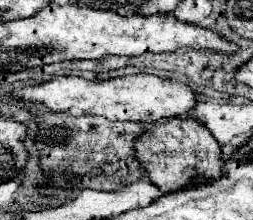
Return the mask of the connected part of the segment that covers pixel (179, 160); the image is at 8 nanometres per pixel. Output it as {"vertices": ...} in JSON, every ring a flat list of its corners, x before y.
{"vertices":[[174,116,166,122,150,124,146,132,136,136,134,150,150,180,160,188,162,194,180,190,198,178,218,178,222,168,220,144,212,132,200,122,188,116]]}

